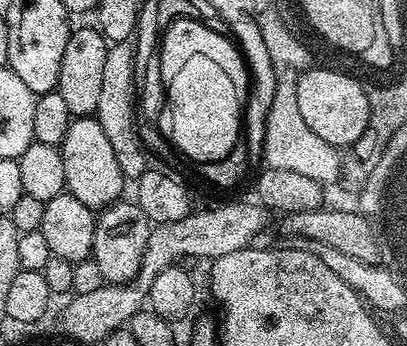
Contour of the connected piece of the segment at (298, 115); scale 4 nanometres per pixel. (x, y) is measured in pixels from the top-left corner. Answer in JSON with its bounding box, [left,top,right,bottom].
[264,81,341,178]

